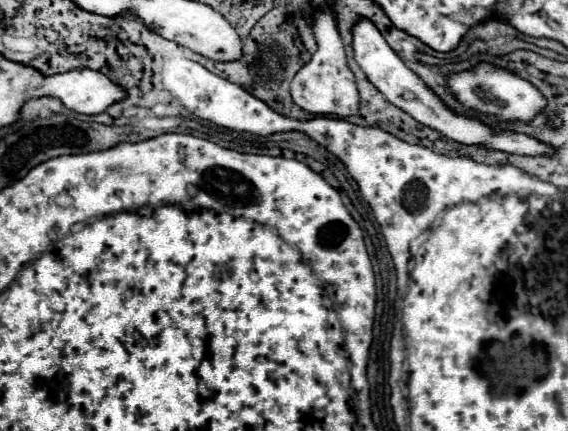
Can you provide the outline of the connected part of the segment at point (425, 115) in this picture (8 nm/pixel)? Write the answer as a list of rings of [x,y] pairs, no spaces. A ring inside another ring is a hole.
[[[361,17],[353,29],[353,51],[355,51],[355,61],[359,63],[359,67],[365,71],[365,75],[369,77],[369,81],[385,95],[385,99],[393,105],[397,105],[399,109],[407,111],[411,117],[415,117],[419,123],[437,129],[439,133],[443,133],[445,137],[465,143],[465,145],[487,145],[487,149],[499,149],[505,153],[519,153],[519,155],[539,155],[539,153],[551,153],[551,149],[547,149],[547,145],[543,145],[541,141],[523,135],[523,133],[509,133],[509,131],[493,131],[491,127],[487,127],[485,123],[471,119],[471,117],[463,117],[463,115],[455,115],[451,109],[445,107],[445,103],[401,61],[401,57],[389,47],[389,43],[383,39],[381,31],[375,27],[375,23],[367,17]]]

